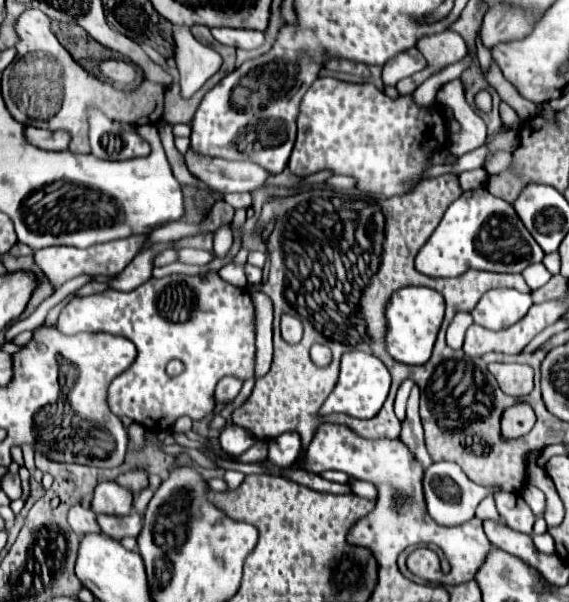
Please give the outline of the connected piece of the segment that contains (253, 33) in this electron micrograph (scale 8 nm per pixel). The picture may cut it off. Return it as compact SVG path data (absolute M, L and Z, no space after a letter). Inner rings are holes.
M211 28L211 34L217 38L221 44L229 44L233 48L243 48L243 50L253 50L259 48L265 42L265 34L257 30L235 30L235 28Z

